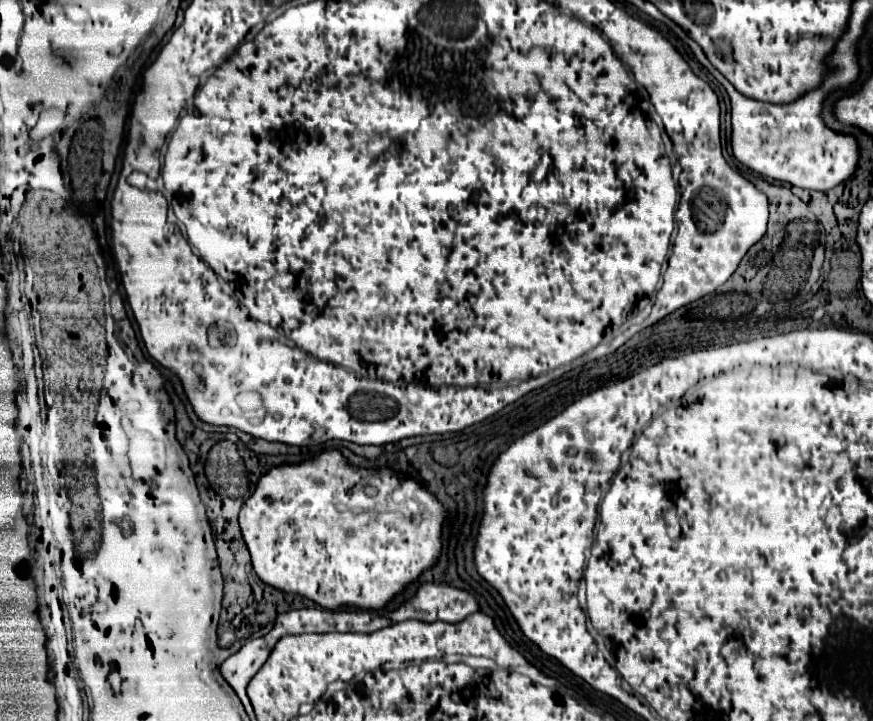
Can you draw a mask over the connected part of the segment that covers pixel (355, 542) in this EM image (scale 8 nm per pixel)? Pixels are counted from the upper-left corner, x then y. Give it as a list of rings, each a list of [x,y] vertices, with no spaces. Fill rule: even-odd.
[[[332,450],[332,452],[324,452],[324,454],[316,456],[314,460],[306,460],[302,464],[296,464],[296,466],[272,468],[268,474],[264,474],[260,478],[254,494],[244,502],[244,506],[240,510],[240,528],[242,528],[244,542],[246,542],[246,546],[250,550],[250,556],[252,556],[254,572],[266,584],[270,584],[270,586],[274,586],[282,592],[302,594],[302,596],[314,600],[318,606],[328,608],[328,610],[336,610],[336,608],[342,608],[342,606],[354,606],[354,608],[362,608],[362,610],[380,610],[398,592],[402,592],[408,582],[416,580],[426,568],[436,564],[436,560],[440,556],[440,532],[442,532],[444,518],[446,518],[446,510],[442,508],[442,504],[424,486],[420,486],[416,480],[402,478],[398,472],[388,470],[388,468],[382,468],[382,470],[352,468],[342,458],[340,452]]]

